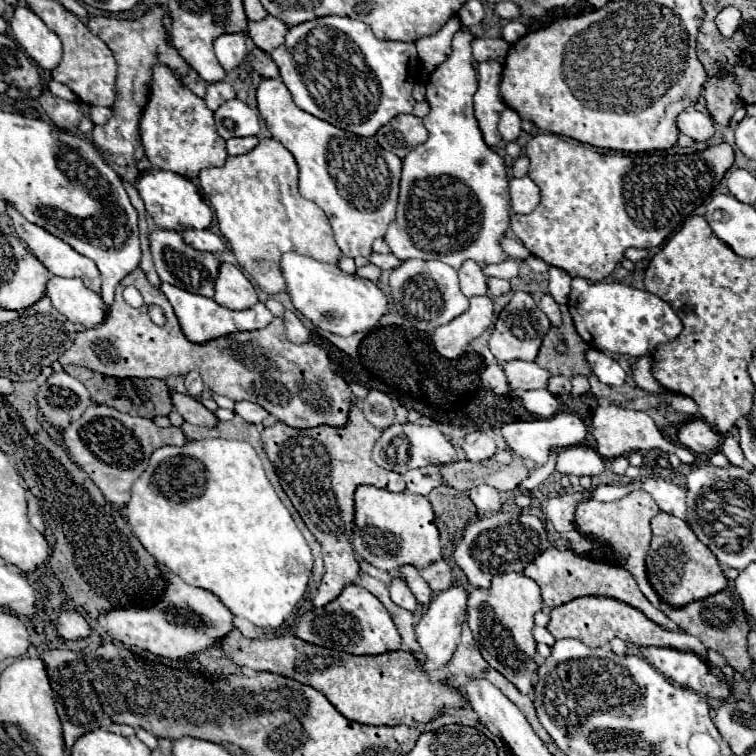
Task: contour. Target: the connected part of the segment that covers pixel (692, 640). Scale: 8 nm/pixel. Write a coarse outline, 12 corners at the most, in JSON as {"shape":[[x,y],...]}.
{"shape":[[583,596],[551,610],[547,630],[605,646],[691,650],[695,636],[663,630],[613,598]]}

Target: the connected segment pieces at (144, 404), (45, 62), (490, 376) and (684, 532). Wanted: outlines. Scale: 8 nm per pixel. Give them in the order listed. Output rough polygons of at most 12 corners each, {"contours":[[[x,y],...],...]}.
{"contours":[[[63,370],[95,404],[143,418],[169,416],[171,388],[157,378]],[[15,8],[15,40],[43,68],[61,62],[61,40],[29,8]],[[487,366],[481,374],[497,396],[511,392],[503,368]],[[659,512],[645,570],[673,608],[727,588],[685,520]]]}

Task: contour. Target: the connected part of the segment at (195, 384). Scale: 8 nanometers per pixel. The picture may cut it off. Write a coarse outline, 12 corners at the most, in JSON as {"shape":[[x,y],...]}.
{"shape":[[199,372],[185,376],[189,396],[199,398],[203,380]]}

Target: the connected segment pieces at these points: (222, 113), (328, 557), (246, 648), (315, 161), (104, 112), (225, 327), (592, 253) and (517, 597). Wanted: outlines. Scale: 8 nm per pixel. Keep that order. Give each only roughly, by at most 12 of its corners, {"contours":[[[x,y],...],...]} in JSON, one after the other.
{"contours":[[[237,98],[217,108],[225,140],[257,136],[259,114]],[[353,404],[345,428],[277,422],[261,440],[323,548],[313,598],[359,576],[353,496],[405,492],[371,462],[381,430]],[[293,634],[221,640],[239,666],[317,688],[359,724],[465,706],[405,650],[353,656]],[[261,80],[271,136],[343,256],[395,220],[401,158],[303,112]],[[91,106],[91,120],[105,124],[111,118],[111,108]],[[171,284],[171,302],[193,344],[257,330],[273,320],[259,306],[235,312]],[[525,146],[525,248],[591,282],[673,234],[731,168],[695,154]],[[523,572],[471,588],[483,658],[521,692],[537,672],[541,588]]]}

